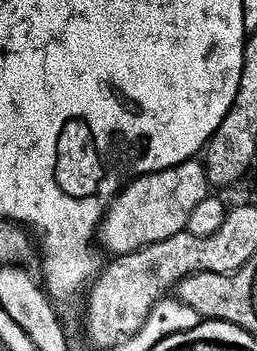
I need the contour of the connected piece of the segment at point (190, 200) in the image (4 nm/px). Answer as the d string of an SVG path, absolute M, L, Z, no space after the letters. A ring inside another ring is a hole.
M190 161L163 169L159 173L135 179L112 203L101 221L99 239L105 242L110 256L133 254L147 246L156 245L182 234L193 219L193 214L205 203L211 192L209 175L204 162Z

